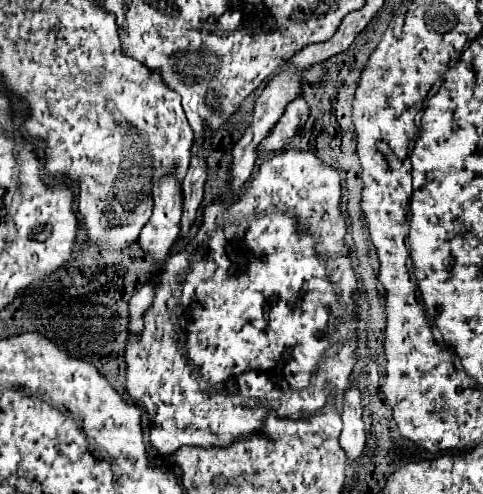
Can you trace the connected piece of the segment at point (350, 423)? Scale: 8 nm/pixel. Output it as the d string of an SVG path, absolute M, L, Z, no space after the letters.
M350 384L350 388L344 392L344 412L342 412L342 434L340 434L340 446L346 450L348 460L356 460L366 442L366 432L362 424L362 400L360 390L356 384Z

